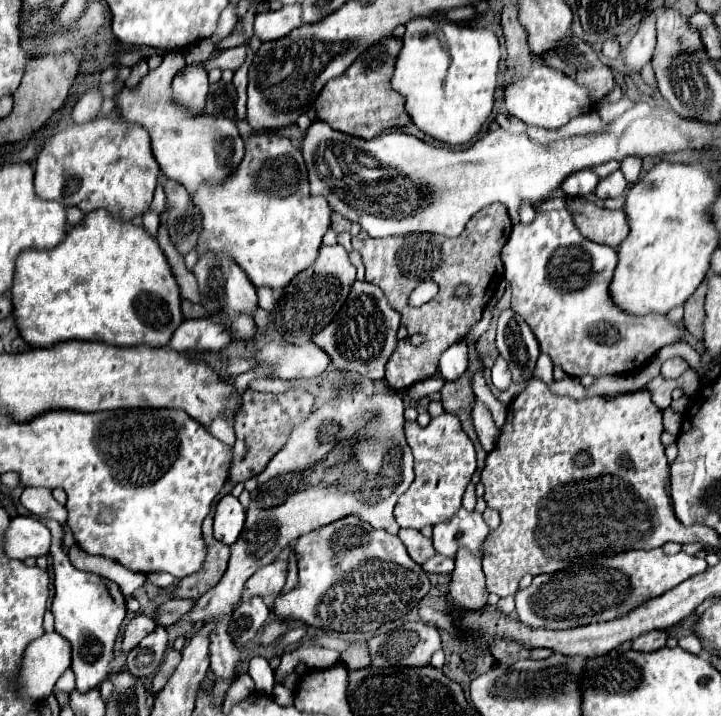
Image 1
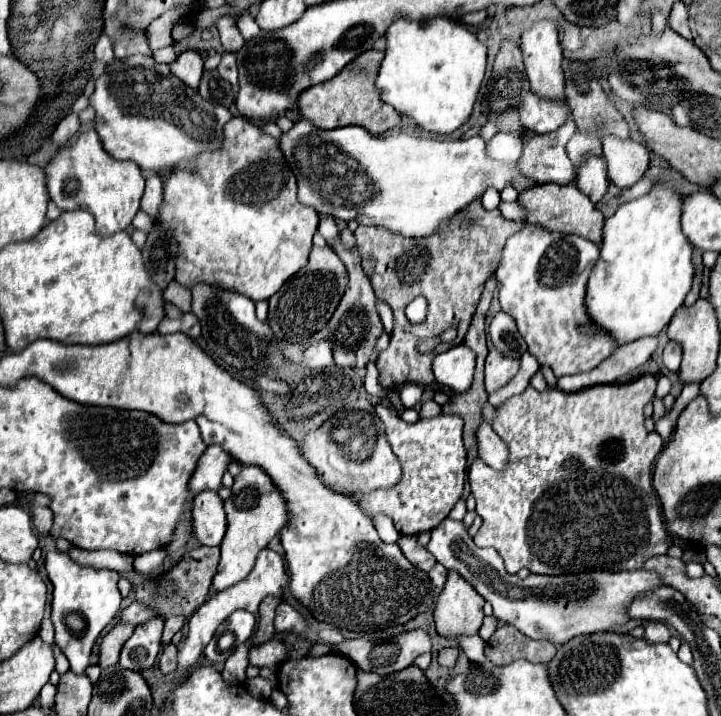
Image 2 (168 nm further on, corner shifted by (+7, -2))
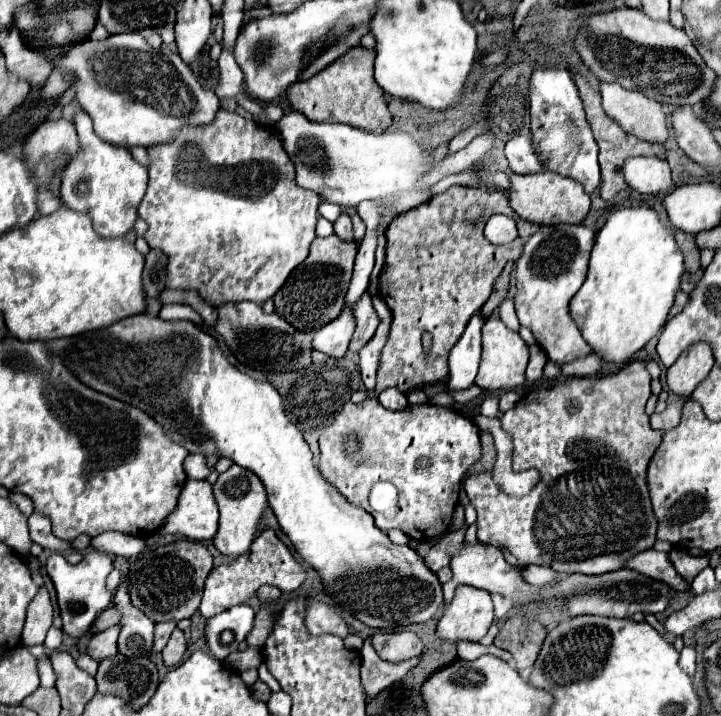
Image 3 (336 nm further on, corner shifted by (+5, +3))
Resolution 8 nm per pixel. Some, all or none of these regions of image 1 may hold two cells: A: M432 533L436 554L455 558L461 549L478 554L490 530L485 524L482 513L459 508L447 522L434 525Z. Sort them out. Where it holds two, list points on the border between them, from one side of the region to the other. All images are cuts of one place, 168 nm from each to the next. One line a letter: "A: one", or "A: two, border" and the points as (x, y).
A: one

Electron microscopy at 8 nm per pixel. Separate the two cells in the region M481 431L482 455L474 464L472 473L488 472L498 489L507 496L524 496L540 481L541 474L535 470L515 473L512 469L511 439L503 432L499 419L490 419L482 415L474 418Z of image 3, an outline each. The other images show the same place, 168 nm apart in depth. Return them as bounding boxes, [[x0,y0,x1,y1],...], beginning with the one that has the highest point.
[[474,414,541,497],[472,431,497,473]]

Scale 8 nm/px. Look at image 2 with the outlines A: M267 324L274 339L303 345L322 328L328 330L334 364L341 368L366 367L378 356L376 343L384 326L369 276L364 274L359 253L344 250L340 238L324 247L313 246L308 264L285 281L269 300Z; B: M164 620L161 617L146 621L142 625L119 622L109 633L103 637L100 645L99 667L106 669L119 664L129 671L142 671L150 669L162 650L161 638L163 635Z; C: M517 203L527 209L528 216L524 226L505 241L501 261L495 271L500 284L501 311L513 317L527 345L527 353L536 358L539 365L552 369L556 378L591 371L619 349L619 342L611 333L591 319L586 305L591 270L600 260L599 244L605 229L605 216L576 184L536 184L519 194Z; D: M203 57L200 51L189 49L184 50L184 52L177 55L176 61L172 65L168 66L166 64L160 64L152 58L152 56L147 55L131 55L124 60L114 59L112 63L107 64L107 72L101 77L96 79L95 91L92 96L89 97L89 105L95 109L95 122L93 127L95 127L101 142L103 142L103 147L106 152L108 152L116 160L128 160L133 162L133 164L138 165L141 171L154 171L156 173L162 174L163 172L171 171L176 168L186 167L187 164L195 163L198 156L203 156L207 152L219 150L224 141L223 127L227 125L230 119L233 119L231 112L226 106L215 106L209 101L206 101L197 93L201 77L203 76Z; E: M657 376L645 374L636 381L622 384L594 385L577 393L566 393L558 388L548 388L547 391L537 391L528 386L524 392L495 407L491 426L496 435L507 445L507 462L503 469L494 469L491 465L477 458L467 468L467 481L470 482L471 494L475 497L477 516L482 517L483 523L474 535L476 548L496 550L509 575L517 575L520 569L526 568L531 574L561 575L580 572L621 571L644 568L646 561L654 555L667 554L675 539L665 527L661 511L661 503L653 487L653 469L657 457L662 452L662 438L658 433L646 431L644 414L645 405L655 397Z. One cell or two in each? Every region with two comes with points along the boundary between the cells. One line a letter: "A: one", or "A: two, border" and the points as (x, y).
A: two, border (331, 245), (331, 248), (344, 265), (348, 282), (339, 303), (325, 326)
B: two, border (137, 626), (119, 652), (119, 663)
C: two, border (527, 222), (538, 223), (552, 231), (577, 234), (598, 244)
D: two, border (169, 66), (169, 71), (173, 75), (196, 90)
E: one

